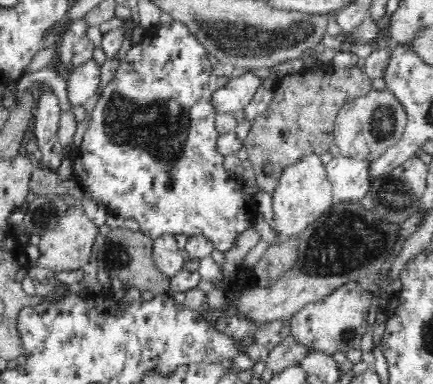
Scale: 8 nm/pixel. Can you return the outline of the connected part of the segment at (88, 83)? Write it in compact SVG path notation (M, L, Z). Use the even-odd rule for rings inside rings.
M93 60L73 68L65 75L67 97L72 105L83 105L93 97L100 84L100 66Z

